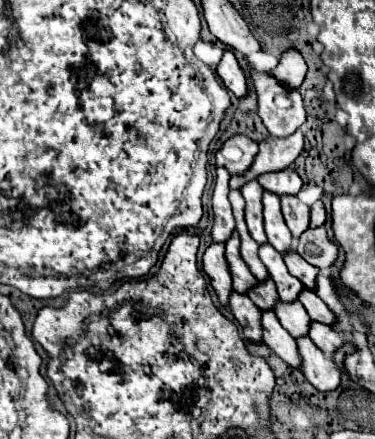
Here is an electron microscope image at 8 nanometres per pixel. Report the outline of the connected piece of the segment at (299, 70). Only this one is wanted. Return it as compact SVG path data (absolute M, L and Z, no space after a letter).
M287 49L283 51L279 65L271 71L287 89L297 89L301 87L305 73L307 73L307 65L301 57L301 53L297 49Z

